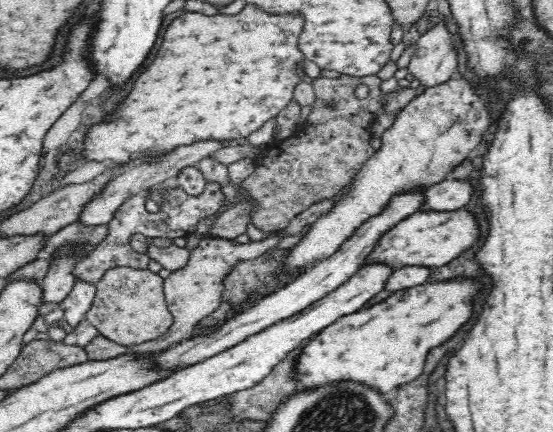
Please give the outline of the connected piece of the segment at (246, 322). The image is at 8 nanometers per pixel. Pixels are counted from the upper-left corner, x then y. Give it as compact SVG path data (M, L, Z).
M411 191L411 193L403 193L403 195L393 197L391 203L387 205L387 209L381 215L369 219L365 225L361 225L359 231L351 239L347 239L335 255L331 255L325 261L314 263L305 273L295 277L295 279L291 279L287 285L279 287L273 293L265 295L253 309L229 319L221 329L213 331L211 335L183 340L181 343L171 346L171 349L167 348L165 353L161 353L157 357L157 362L161 366L165 366L165 368L172 368L173 366L187 367L191 364L196 364L223 351L225 348L233 347L236 343L243 341L246 337L261 331L263 328L299 313L303 308L309 307L313 302L329 295L335 288L341 287L343 283L349 281L361 269L364 257L371 251L372 245L387 228L393 227L393 224L418 211L418 207L423 201L423 194L424 191Z

